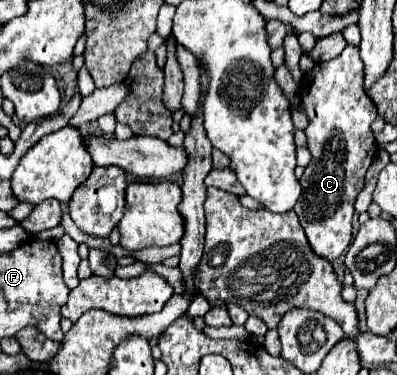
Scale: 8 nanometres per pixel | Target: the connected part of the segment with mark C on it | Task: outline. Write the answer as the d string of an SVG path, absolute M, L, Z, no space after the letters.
M348 45L332 61L316 63L314 69L308 75L304 75L302 85L300 85L300 99L306 109L306 115L308 115L308 127L304 129L304 133L308 137L306 145L312 153L312 161L308 163L308 167L304 169L304 175L300 179L302 197L294 205L294 211L296 211L298 219L302 221L302 227L306 231L306 237L308 237L314 253L320 257L326 257L330 261L338 259L352 241L354 203L356 203L358 193L364 187L364 175L376 155L376 149L378 149L374 143L374 133L370 129L378 111L376 111L376 105L370 101L370 97L364 93L362 83L364 83L364 69L362 69L358 47Z

